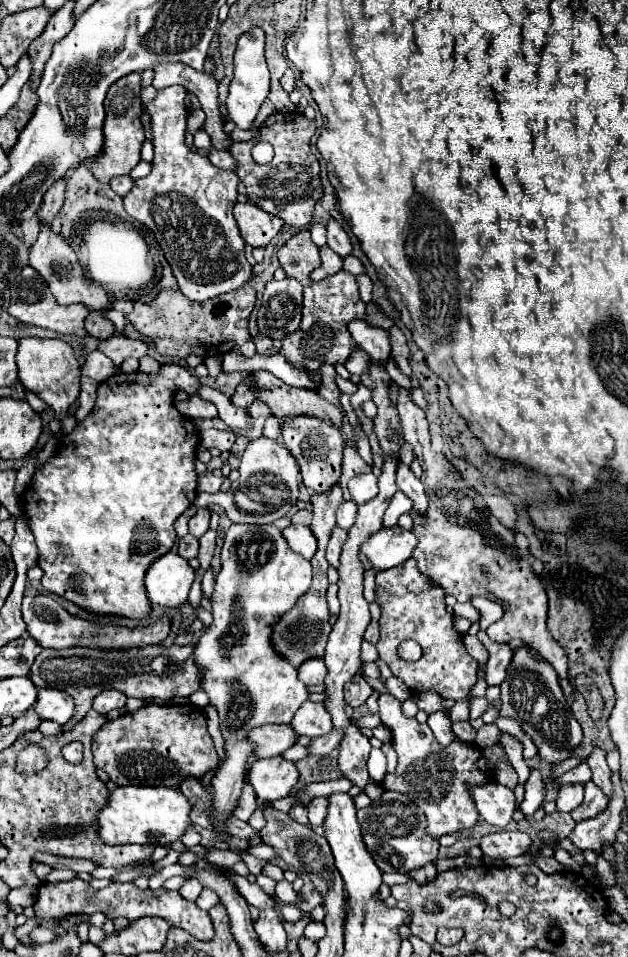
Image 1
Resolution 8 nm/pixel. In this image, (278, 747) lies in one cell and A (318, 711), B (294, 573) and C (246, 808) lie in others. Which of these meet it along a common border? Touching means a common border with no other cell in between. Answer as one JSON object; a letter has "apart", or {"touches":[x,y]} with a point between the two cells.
{"A":{"touches":[293,729]},"B":{"touches":[260,726]},"C":"apart"}

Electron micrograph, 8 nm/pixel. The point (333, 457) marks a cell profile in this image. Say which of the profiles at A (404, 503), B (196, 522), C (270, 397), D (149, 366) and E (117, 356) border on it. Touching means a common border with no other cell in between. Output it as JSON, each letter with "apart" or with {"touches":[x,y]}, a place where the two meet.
{"A":"apart","B":"apart","C":{"touches":[314,417]},"D":"apart","E":"apart"}

